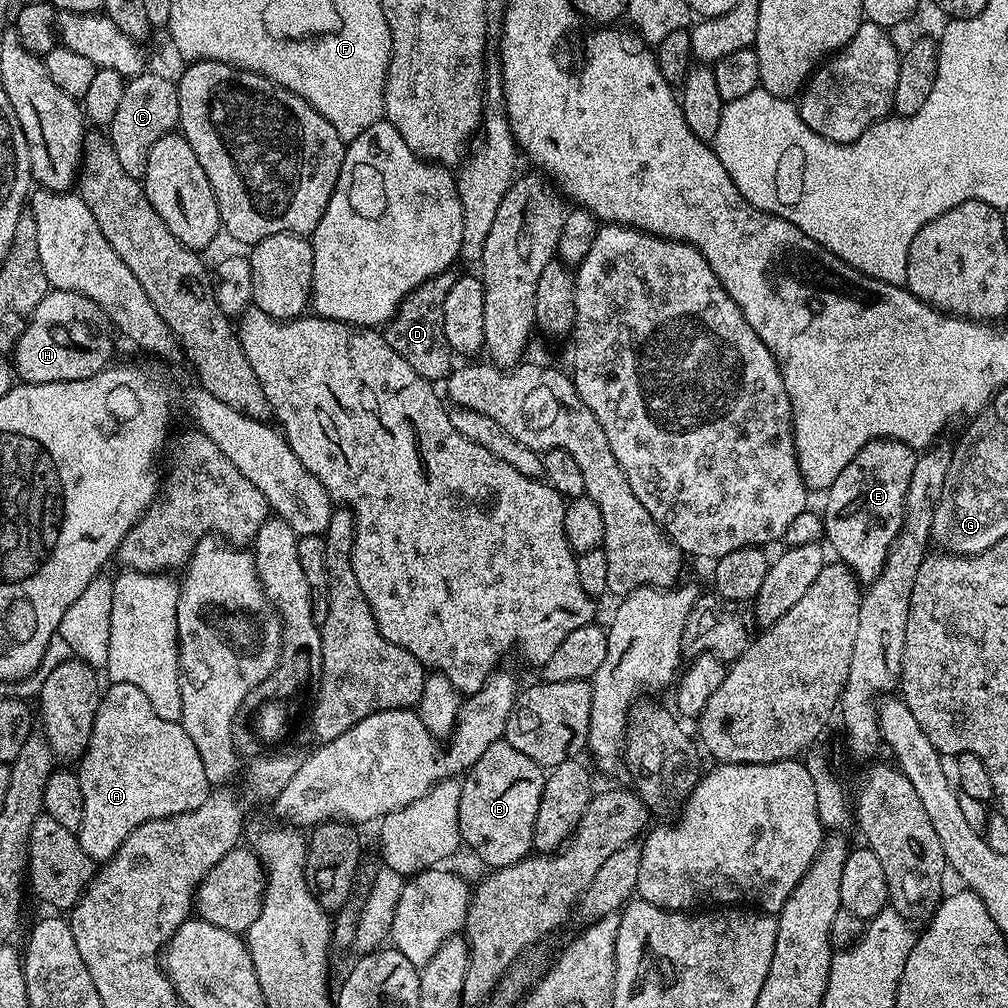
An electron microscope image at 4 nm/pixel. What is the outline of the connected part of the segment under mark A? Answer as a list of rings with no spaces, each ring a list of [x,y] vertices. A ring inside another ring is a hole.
[[[130,682],[107,685],[96,711],[90,742],[83,756],[79,757],[78,764],[83,805],[78,839],[82,850],[93,862],[111,858],[138,826],[202,806],[210,791],[202,758],[198,750],[194,750],[190,734],[186,734],[177,721],[158,718],[154,706],[150,706],[150,698],[146,698],[138,686],[130,686]]]

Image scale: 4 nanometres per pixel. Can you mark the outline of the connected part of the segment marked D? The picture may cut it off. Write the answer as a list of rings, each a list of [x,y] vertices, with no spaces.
[[[451,271],[422,282],[400,303],[400,307],[392,315],[391,320],[383,325],[384,341],[393,348],[424,380],[443,381],[454,367],[454,353],[446,342],[446,330],[442,330],[442,306],[446,302],[446,294],[450,294],[450,286],[454,286],[456,276]]]

